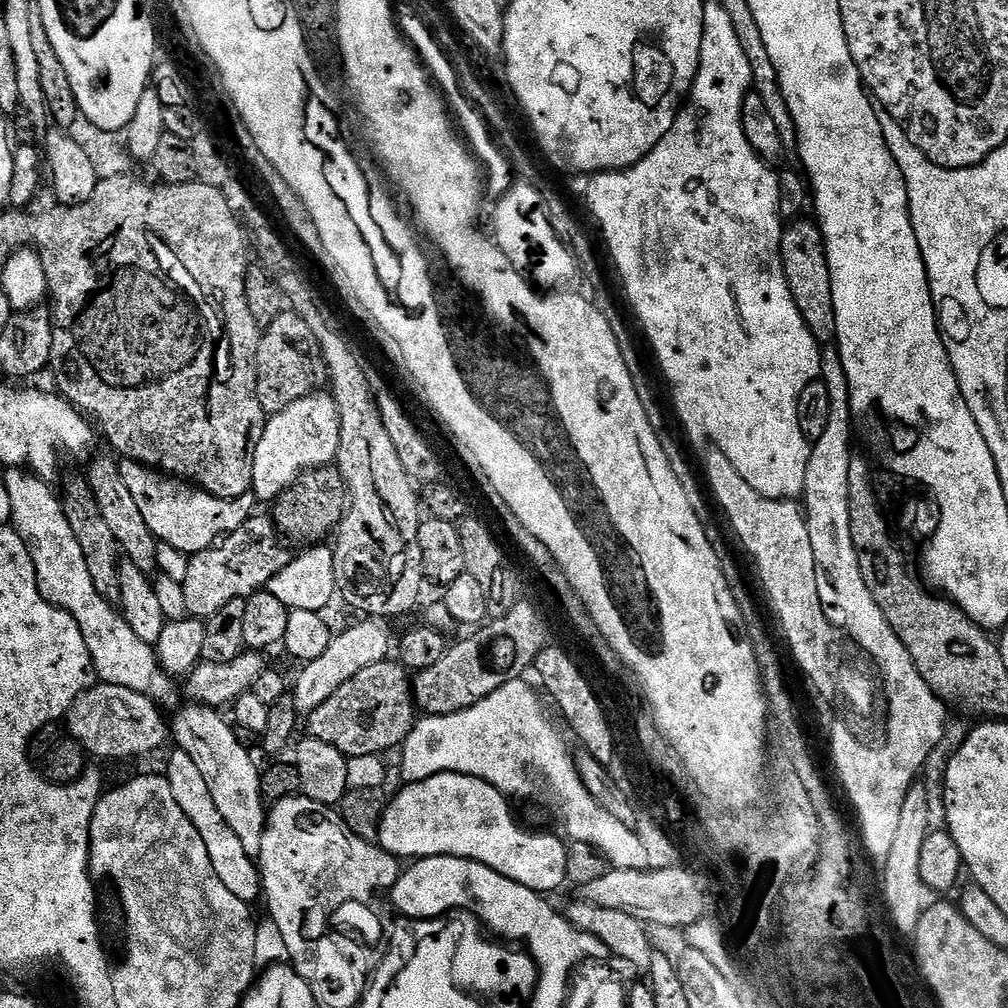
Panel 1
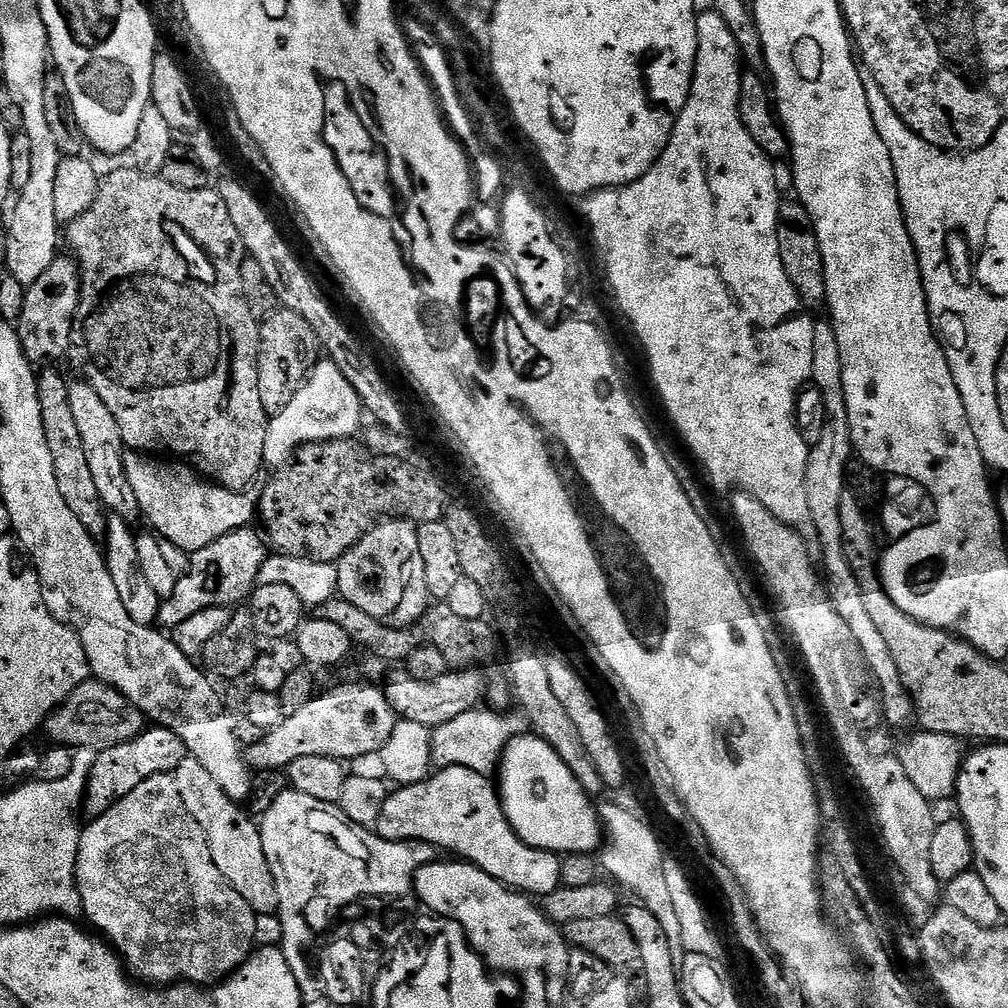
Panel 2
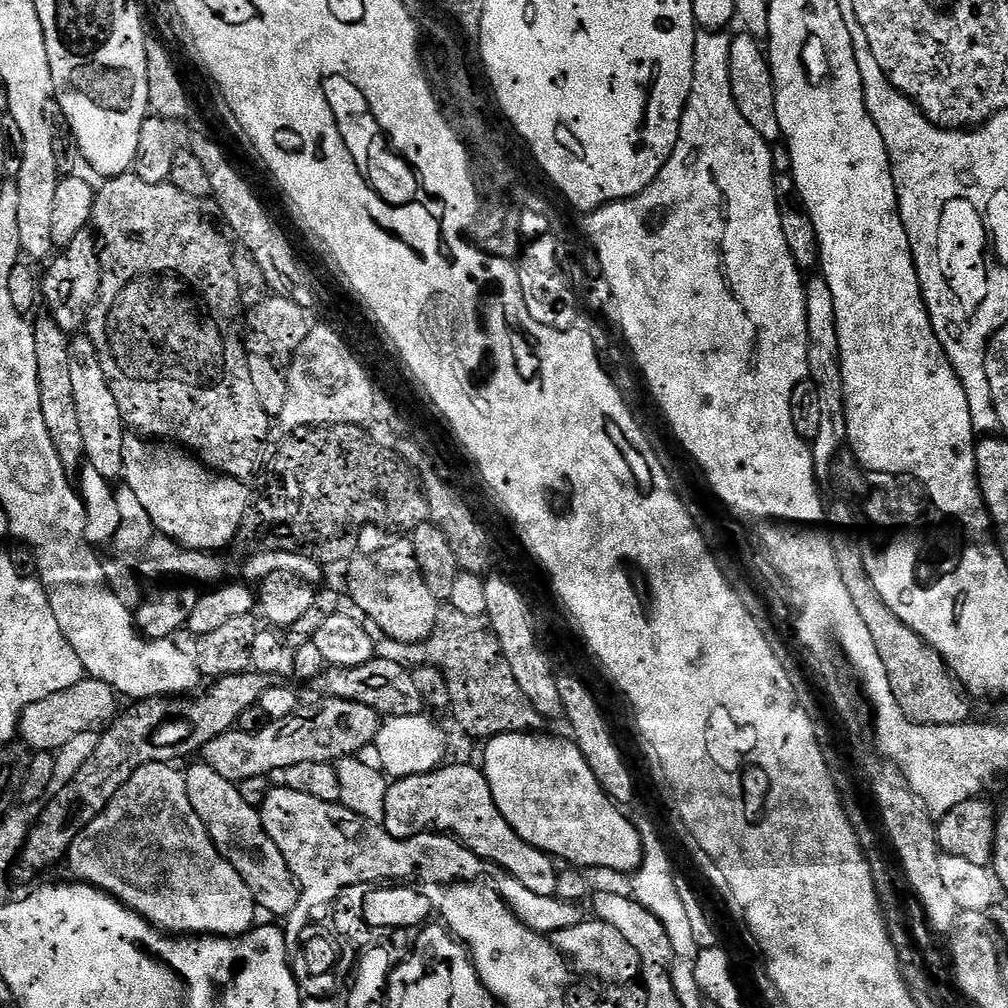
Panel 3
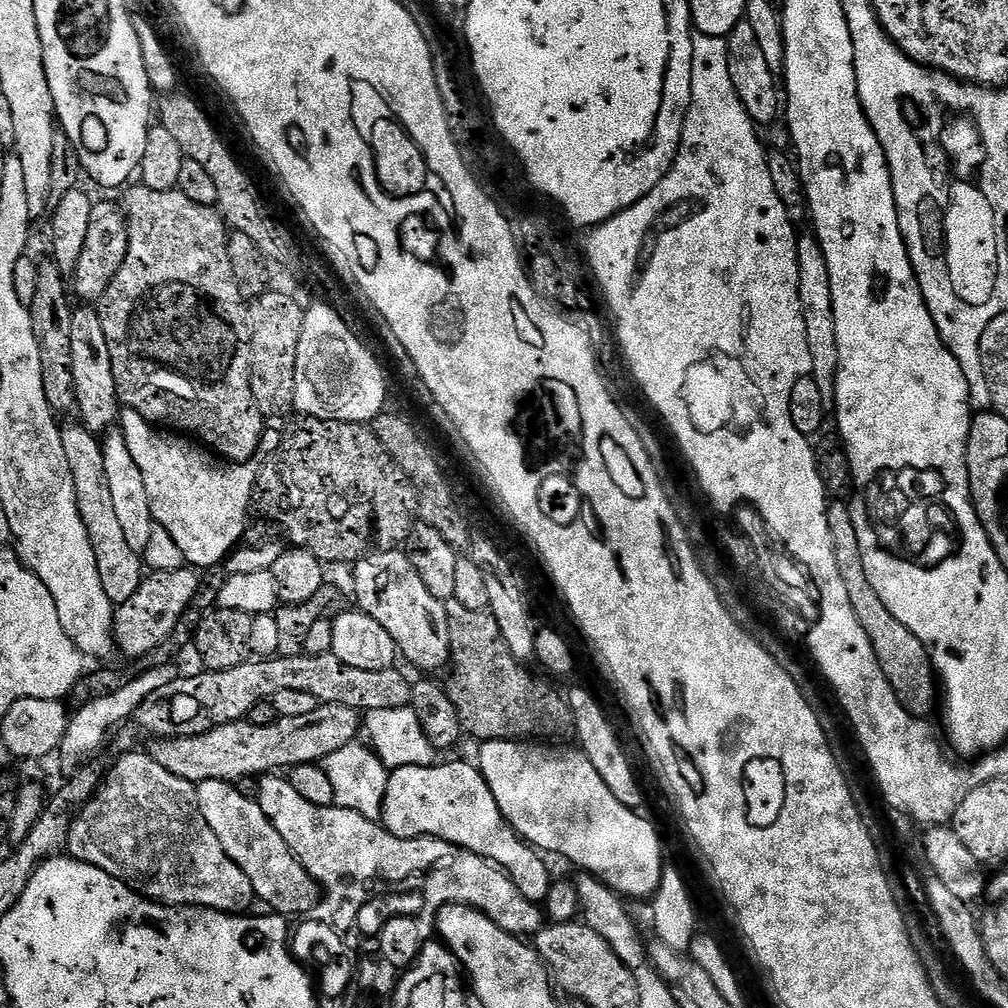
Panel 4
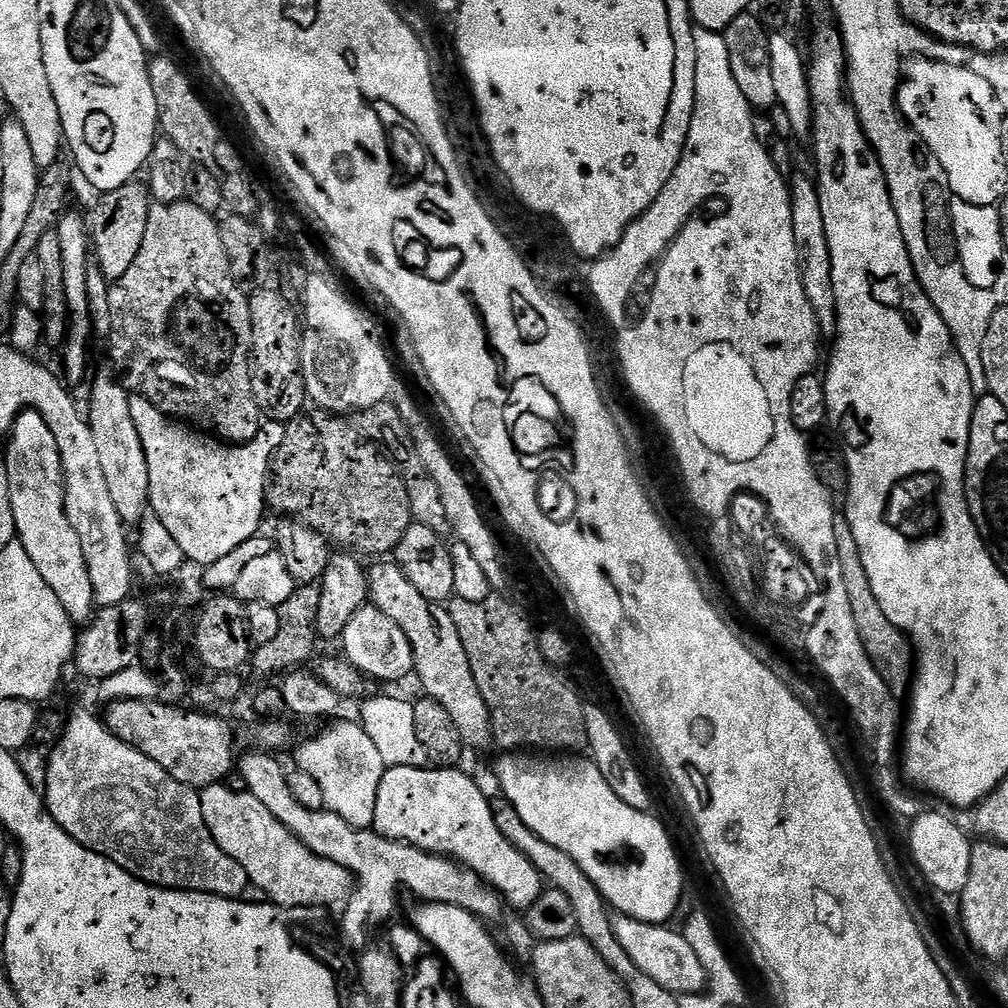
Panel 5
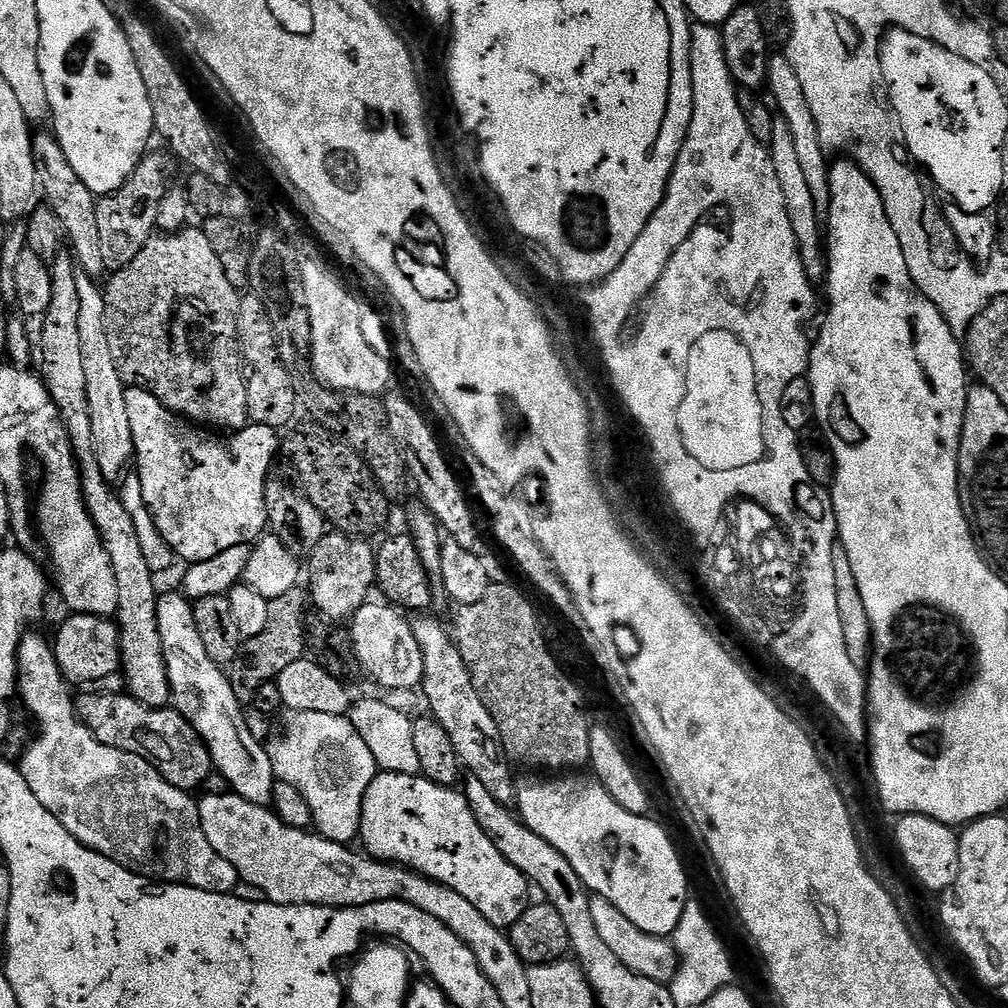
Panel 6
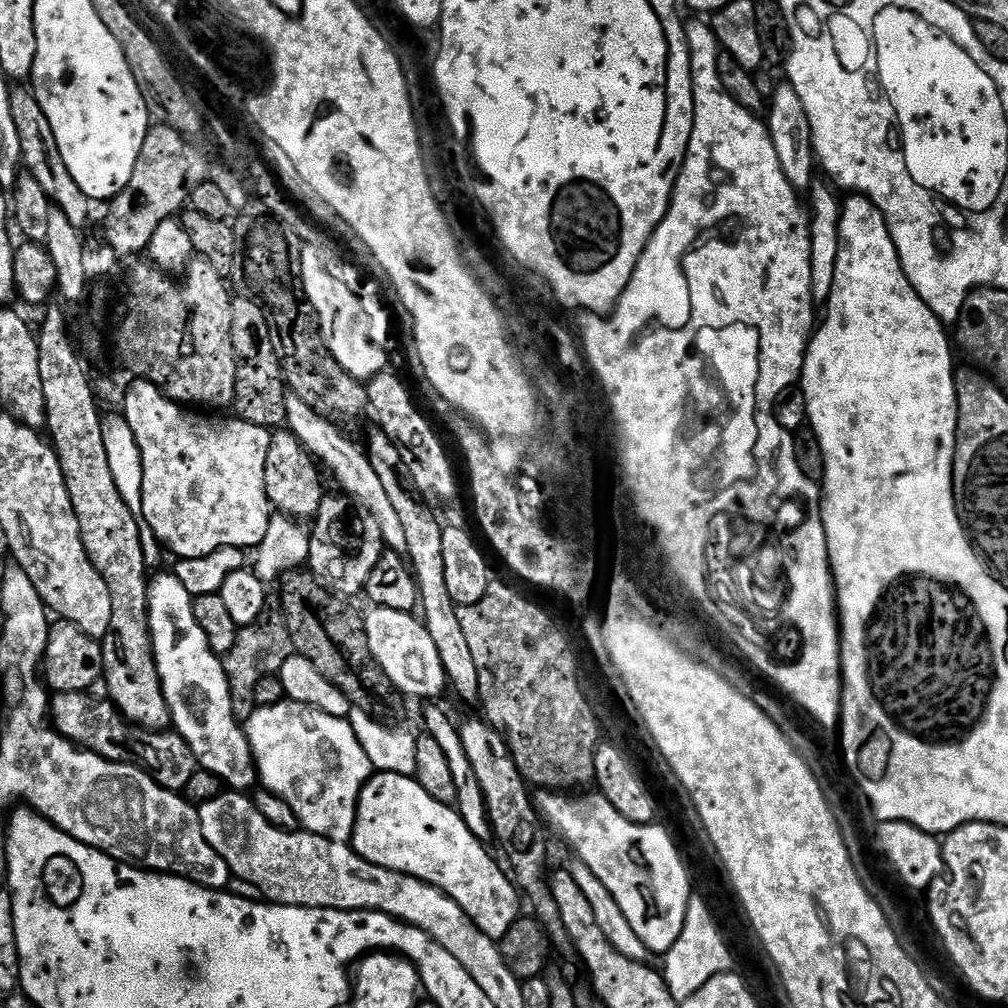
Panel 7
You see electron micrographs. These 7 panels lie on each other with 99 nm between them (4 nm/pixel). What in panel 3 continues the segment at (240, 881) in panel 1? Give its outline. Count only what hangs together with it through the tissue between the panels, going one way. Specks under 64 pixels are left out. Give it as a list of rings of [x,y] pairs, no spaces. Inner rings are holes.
[[[203,762],[187,769],[186,790],[216,849],[227,858],[230,866],[234,866],[234,870],[238,870],[242,882],[250,886],[257,905],[272,916],[288,918],[300,900],[301,889],[286,858],[282,858],[282,850],[278,850],[270,834],[266,834],[259,811],[242,798],[239,787],[233,781],[222,778],[222,774]]]

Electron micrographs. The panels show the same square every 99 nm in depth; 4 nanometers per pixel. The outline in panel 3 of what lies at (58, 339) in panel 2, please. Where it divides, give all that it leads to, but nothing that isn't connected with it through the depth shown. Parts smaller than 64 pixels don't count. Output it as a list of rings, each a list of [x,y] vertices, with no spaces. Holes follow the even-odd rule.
[[[85,230],[61,252],[64,253],[60,257],[57,255],[47,265],[49,266],[48,273],[42,276],[42,300],[43,303],[48,303],[47,311],[56,320],[58,326],[64,332],[76,334],[89,323],[100,298],[102,275],[100,252],[102,253],[102,248],[97,237],[91,231]]]

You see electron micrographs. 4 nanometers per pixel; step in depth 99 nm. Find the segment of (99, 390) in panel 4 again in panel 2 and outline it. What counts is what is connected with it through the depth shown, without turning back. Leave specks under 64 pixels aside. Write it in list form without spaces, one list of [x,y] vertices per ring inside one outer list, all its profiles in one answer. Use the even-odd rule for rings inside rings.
[[[73,381],[69,387],[69,404],[75,423],[82,438],[86,459],[90,466],[94,483],[98,485],[98,494],[102,498],[105,509],[113,516],[121,516],[125,522],[141,519],[138,497],[130,486],[130,478],[126,478],[124,465],[125,446],[117,419],[110,413],[106,402],[98,396],[98,392],[87,381]]]

